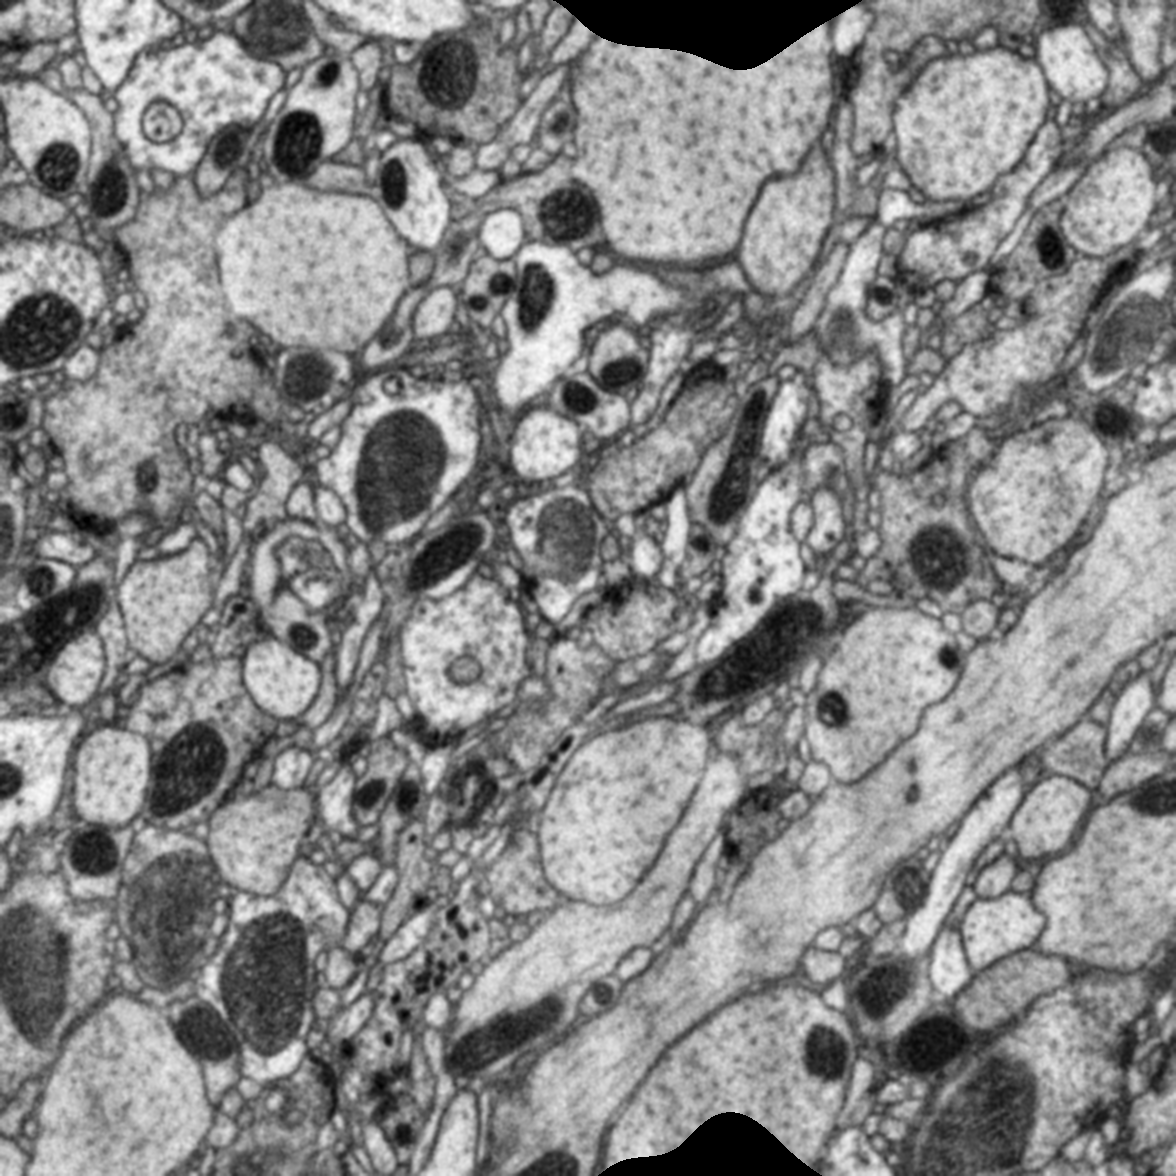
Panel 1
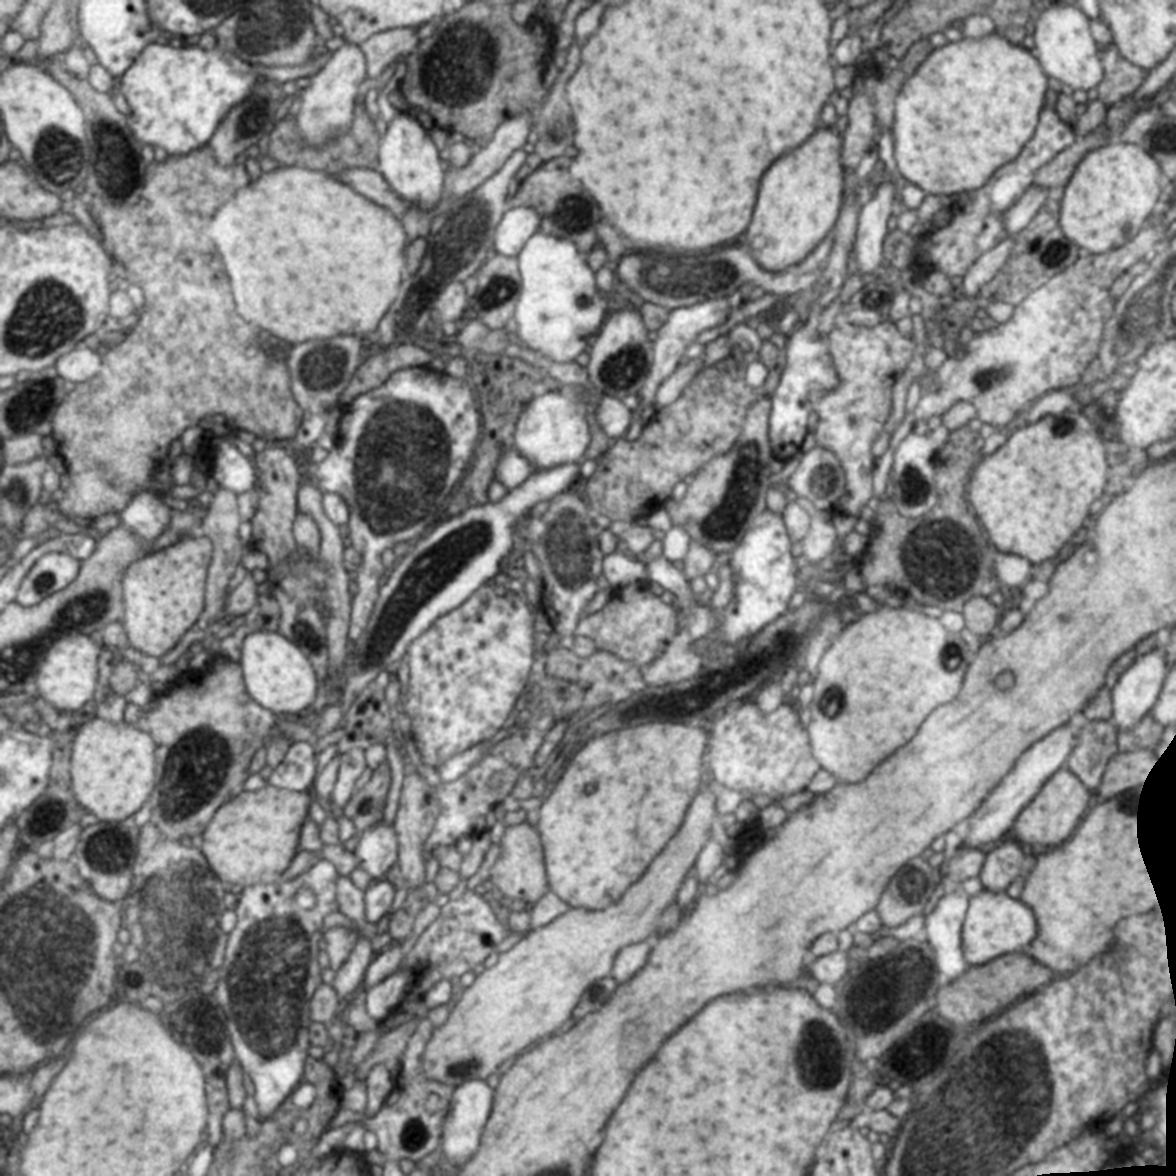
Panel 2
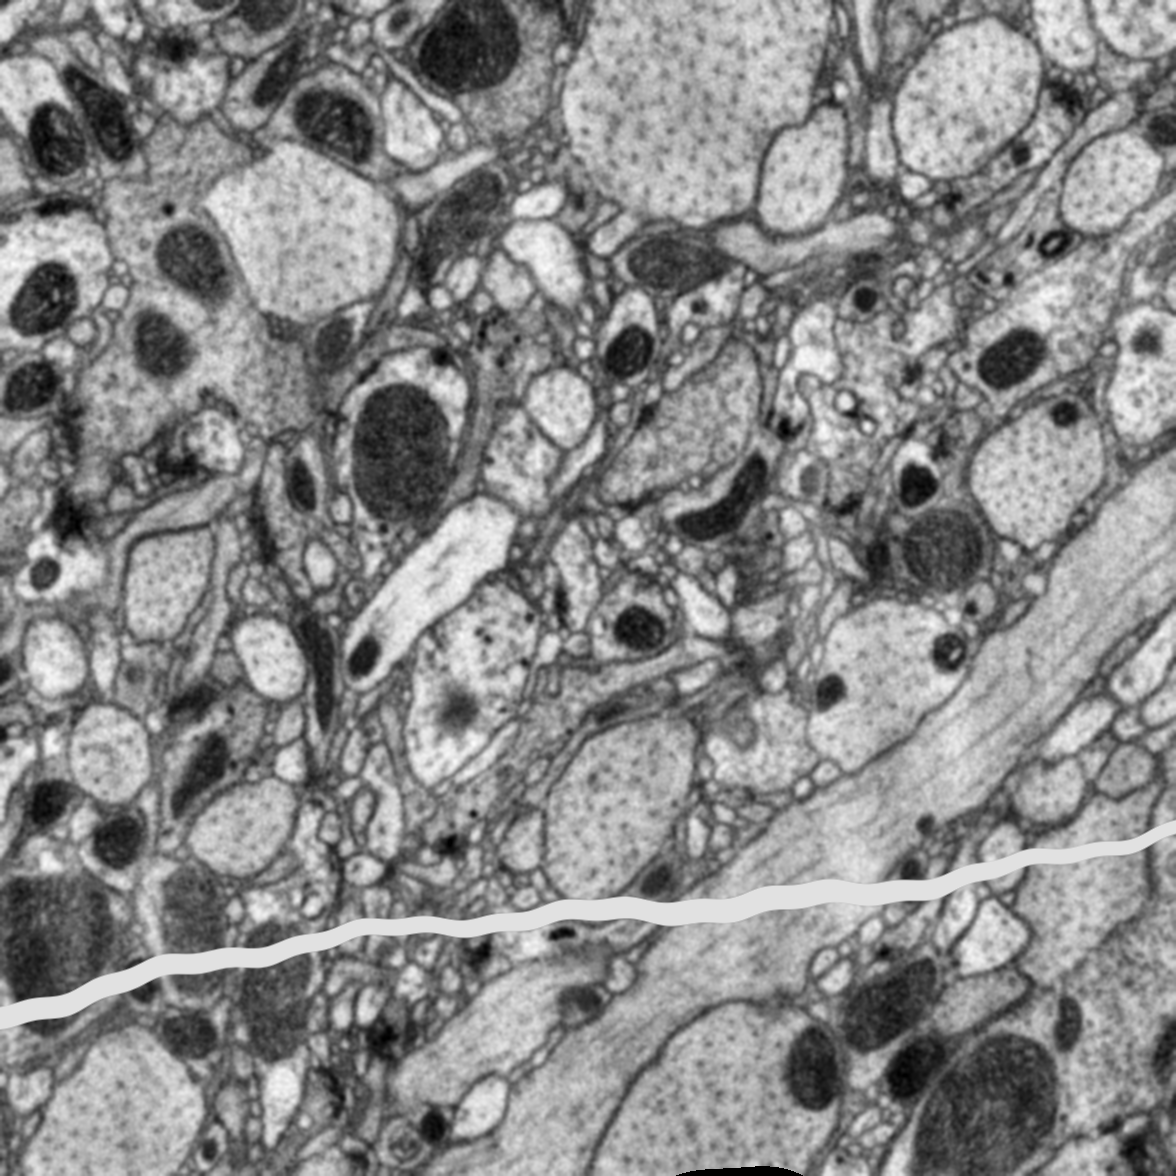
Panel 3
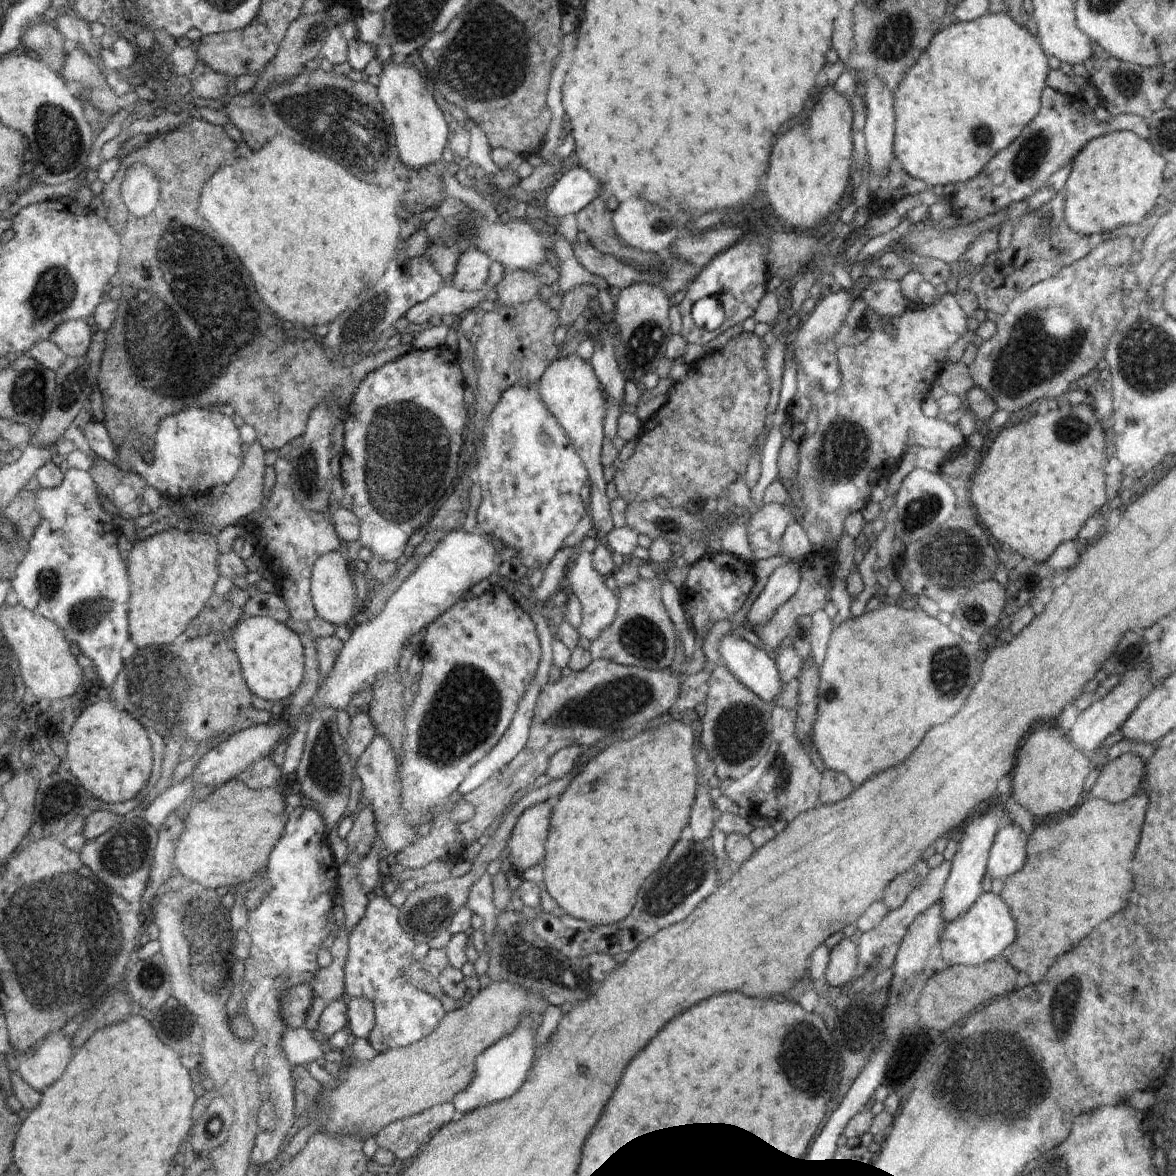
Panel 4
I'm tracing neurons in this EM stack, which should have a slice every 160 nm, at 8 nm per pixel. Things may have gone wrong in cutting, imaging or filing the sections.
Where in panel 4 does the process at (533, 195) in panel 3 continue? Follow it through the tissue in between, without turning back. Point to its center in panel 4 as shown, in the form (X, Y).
(574, 190)

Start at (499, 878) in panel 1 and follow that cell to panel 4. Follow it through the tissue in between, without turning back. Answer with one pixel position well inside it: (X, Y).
(527, 845)

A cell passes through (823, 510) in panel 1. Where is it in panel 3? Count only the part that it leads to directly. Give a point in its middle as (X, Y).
(795, 553)

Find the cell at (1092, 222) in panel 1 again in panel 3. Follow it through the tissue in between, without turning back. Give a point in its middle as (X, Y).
(1119, 172)

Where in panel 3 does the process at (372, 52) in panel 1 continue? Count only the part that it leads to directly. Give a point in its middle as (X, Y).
(393, 29)

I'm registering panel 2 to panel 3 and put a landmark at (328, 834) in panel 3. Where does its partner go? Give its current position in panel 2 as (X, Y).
(329, 840)

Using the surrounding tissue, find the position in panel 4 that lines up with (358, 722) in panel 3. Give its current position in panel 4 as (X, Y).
(359, 726)

